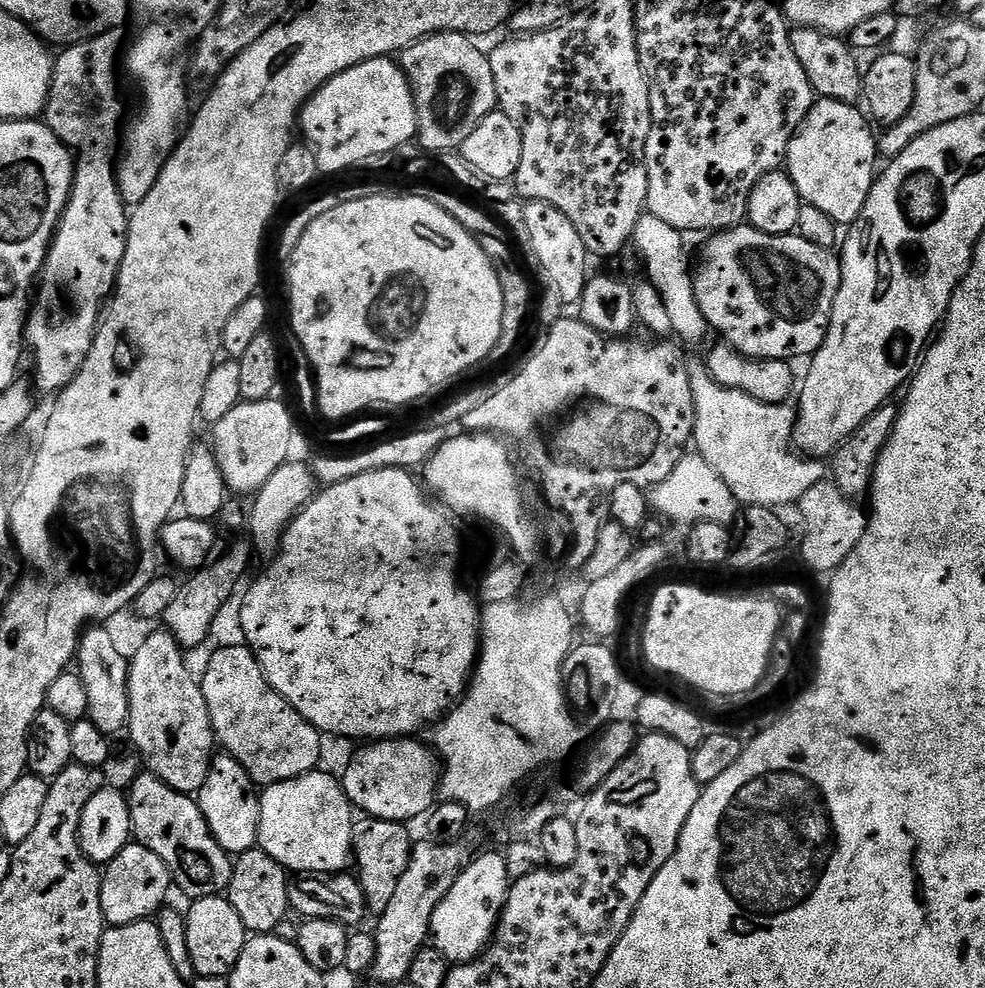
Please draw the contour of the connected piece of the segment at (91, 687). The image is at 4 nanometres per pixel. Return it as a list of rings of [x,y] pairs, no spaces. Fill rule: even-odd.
[[[92,626],[80,637],[80,646],[76,650],[75,667],[86,686],[88,699],[87,719],[103,736],[115,738],[128,726],[130,714],[130,694],[128,693],[129,661],[119,655],[104,626]]]

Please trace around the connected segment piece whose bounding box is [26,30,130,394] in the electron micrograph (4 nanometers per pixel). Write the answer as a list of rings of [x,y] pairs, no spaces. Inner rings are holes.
[[[109,30],[91,36],[88,40],[80,40],[76,44],[67,45],[63,49],[61,56],[55,57],[52,65],[52,85],[48,91],[48,101],[44,104],[42,113],[43,123],[47,124],[48,129],[59,138],[60,143],[67,146],[74,153],[74,175],[72,178],[72,192],[68,196],[68,205],[64,207],[64,213],[60,215],[60,224],[56,228],[56,233],[52,236],[52,243],[48,245],[48,256],[44,260],[42,269],[42,284],[44,280],[44,297],[31,309],[30,315],[26,321],[26,344],[36,355],[36,384],[35,387],[41,388],[44,392],[59,394],[82,370],[82,362],[86,362],[86,354],[90,354],[90,346],[96,337],[96,329],[102,319],[102,313],[106,308],[106,301],[111,297],[115,287],[116,279],[122,266],[122,258],[126,254],[126,238],[128,237],[128,217],[129,209],[124,200],[120,197],[120,188],[116,185],[116,163],[118,160],[118,141],[122,136],[122,124],[120,128],[120,119],[124,116],[124,104],[120,101],[120,84],[116,81],[116,55],[121,55],[122,44],[120,48],[119,31]]]

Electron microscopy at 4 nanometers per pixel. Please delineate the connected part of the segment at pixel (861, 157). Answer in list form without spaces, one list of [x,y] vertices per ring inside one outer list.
[[[817,99],[788,147],[786,171],[801,201],[830,214],[837,226],[850,226],[858,219],[878,175],[878,140],[868,129],[865,113],[858,109],[856,104]]]

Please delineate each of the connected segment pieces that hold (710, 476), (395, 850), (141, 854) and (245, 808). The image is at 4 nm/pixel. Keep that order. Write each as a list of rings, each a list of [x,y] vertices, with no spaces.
[[[698,454],[684,455],[678,466],[670,470],[670,478],[651,489],[650,504],[666,519],[673,520],[676,524],[688,524],[687,526],[706,522],[732,526],[735,525],[736,508],[738,509],[738,501],[734,498],[730,486],[726,486],[718,470],[714,470],[714,466],[710,466],[710,462],[706,462],[706,458]]]
[[[357,819],[352,825],[354,875],[362,886],[362,894],[364,901],[368,904],[368,912],[379,914],[388,909],[390,898],[394,898],[394,889],[398,886],[398,878],[402,878],[402,874],[406,874],[406,866],[412,857],[414,837],[404,829],[407,827],[401,821],[360,819]]]
[[[129,842],[107,864],[100,877],[100,897],[105,921],[115,926],[155,917],[165,907],[164,899],[168,896],[168,888],[172,887],[172,876],[166,862],[162,862],[162,858],[154,854],[154,850],[146,850],[146,846]]]
[[[216,754],[208,767],[206,782],[200,787],[198,803],[212,836],[229,854],[248,852],[257,847],[258,818],[260,817],[260,798],[254,791],[252,779],[242,770],[234,757]]]

